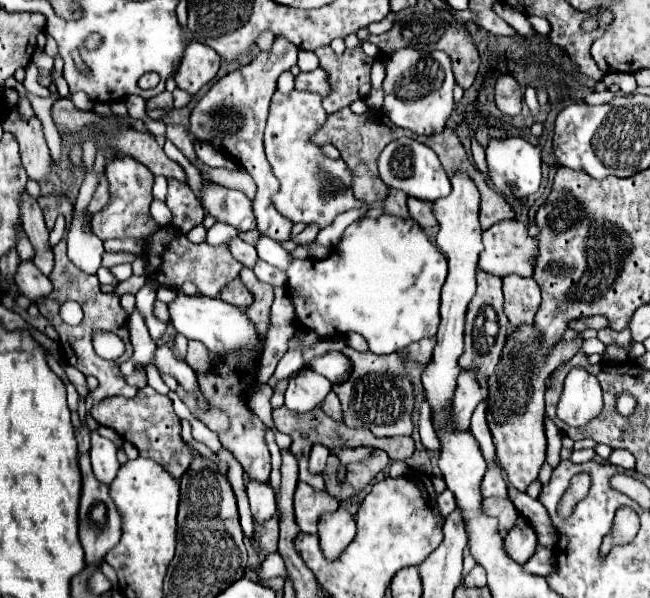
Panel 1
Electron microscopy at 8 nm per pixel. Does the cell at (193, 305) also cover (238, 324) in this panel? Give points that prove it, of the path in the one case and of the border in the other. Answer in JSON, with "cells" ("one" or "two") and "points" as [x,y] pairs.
{"cells":"one","points":[[214,313]]}

